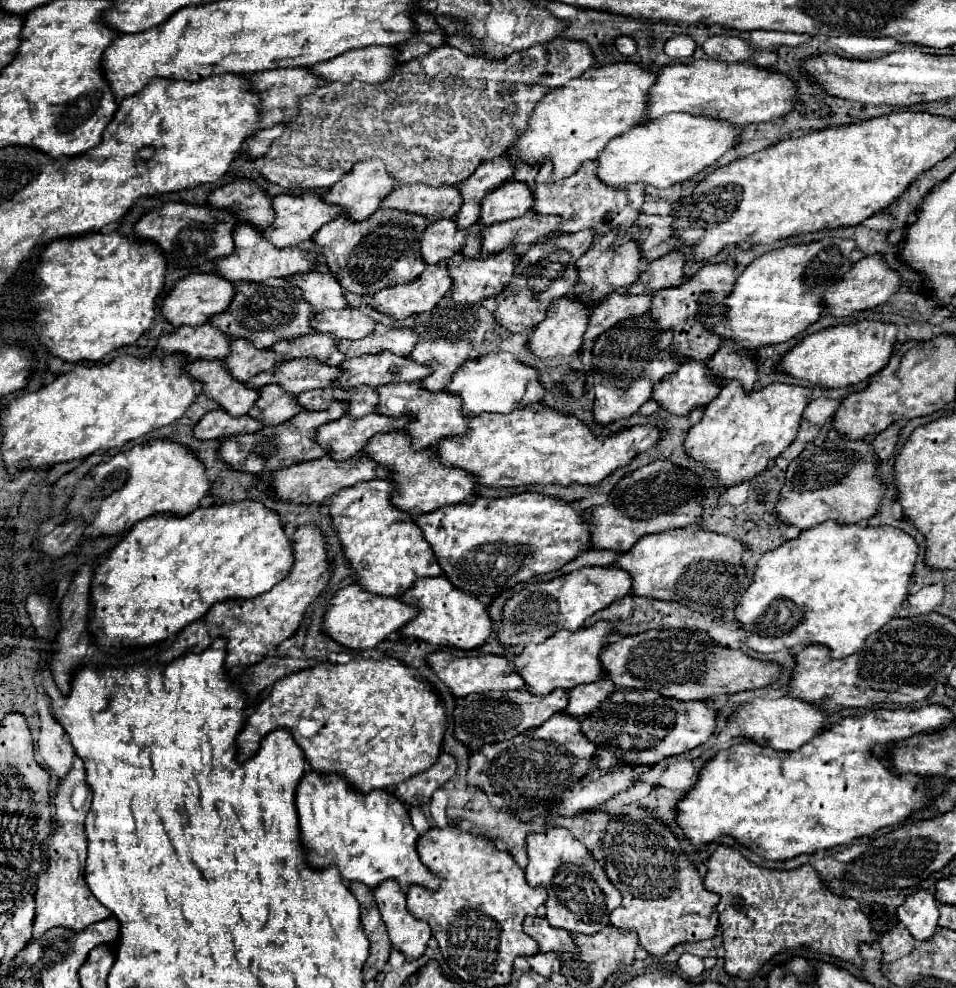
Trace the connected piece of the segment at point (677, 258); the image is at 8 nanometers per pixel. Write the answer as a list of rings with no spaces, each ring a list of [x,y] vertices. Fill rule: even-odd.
[[[670,252],[664,258],[658,258],[648,264],[646,274],[650,274],[644,292],[656,292],[662,288],[674,288],[684,282],[684,258],[680,252]]]

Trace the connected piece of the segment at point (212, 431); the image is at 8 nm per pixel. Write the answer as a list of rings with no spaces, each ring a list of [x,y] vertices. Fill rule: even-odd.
[[[212,410],[204,414],[198,424],[192,430],[192,436],[196,440],[224,440],[236,434],[248,434],[248,432],[258,432],[262,424],[248,414],[242,418],[234,418],[226,414],[224,410]]]

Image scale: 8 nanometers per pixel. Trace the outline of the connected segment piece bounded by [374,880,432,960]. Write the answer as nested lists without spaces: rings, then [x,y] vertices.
[[[386,880],[386,884],[380,884],[374,890],[374,898],[392,946],[402,952],[406,960],[420,958],[426,950],[428,940],[432,938],[432,932],[426,922],[416,920],[406,910],[406,896],[400,884]]]

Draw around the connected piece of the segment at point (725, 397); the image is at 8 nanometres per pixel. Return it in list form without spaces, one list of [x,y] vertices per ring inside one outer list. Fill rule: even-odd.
[[[738,380],[726,382],[722,392],[704,408],[702,420],[688,430],[684,440],[686,456],[710,470],[720,488],[748,482],[794,442],[808,396],[808,388],[790,384],[772,384],[756,392],[744,392]]]

